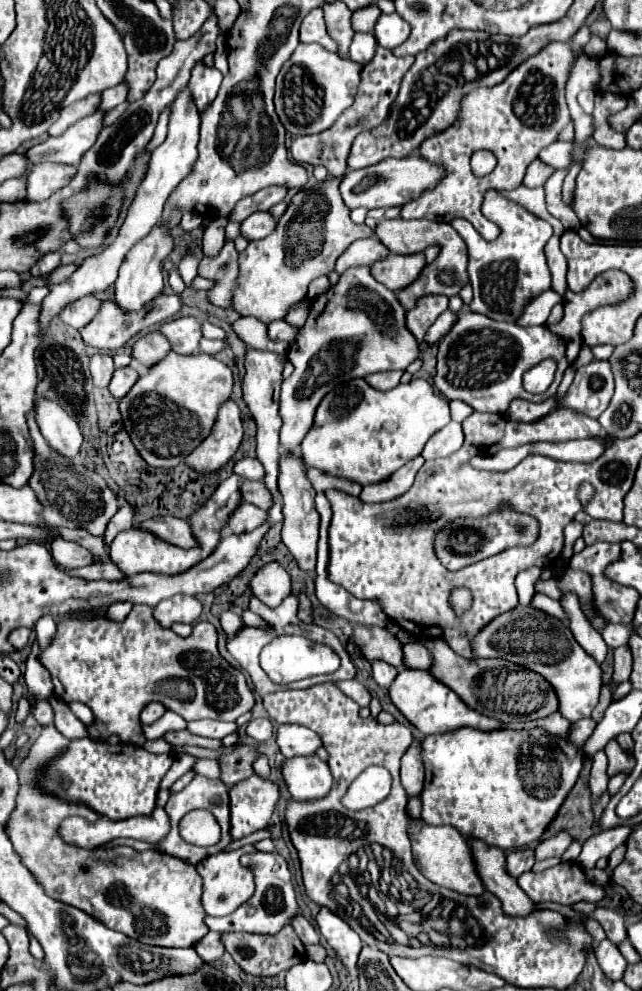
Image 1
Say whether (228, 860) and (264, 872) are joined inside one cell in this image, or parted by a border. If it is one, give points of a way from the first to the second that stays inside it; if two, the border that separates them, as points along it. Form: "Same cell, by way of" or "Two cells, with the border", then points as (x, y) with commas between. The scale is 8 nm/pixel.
Two cells, with the border (207, 916), (224, 917), (230, 915), (255, 894), (256, 880), (254, 880), (252, 866), (246, 863)

